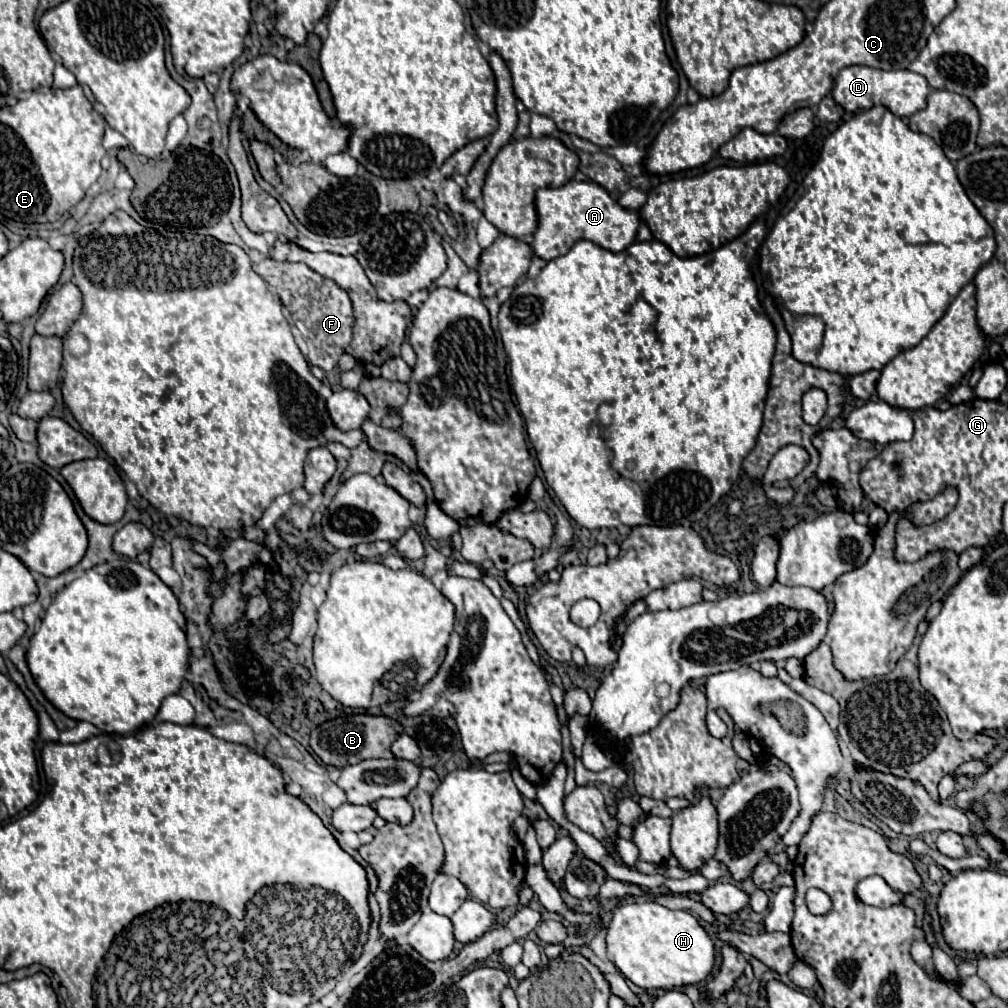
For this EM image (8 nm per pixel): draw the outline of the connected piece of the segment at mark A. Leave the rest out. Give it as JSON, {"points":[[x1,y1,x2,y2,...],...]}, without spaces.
{"points":[[570,181,556,189,540,189,536,193,536,209,538,229,530,247,536,257,544,257,546,261,568,253,578,241,592,241,614,253,624,251,634,243,640,225,638,211,624,209,602,185,594,181]]}

